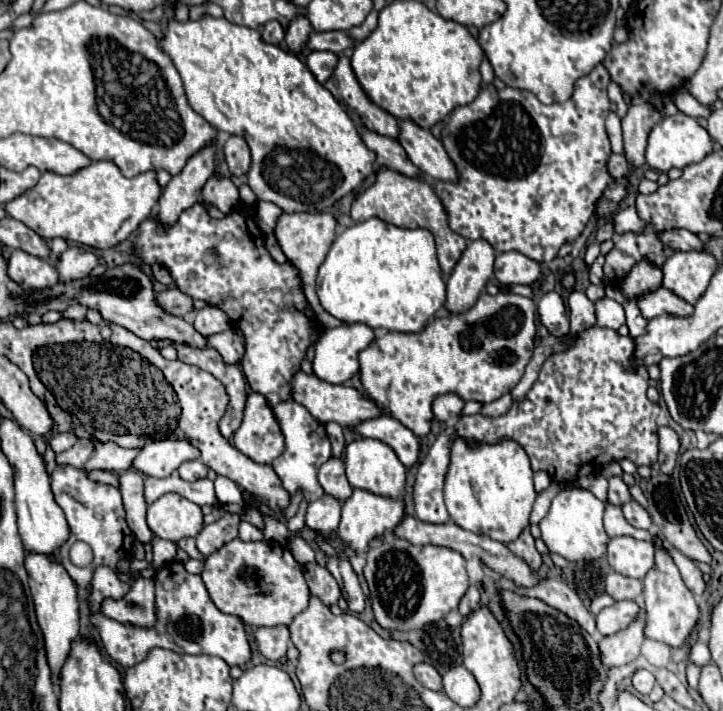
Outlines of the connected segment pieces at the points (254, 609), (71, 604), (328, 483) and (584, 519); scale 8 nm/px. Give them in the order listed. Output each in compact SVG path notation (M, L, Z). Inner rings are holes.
M234 538L232 542L224 544L216 552L212 552L202 570L202 580L210 592L212 602L226 614L234 614L242 618L242 622L250 626L290 626L296 614L300 614L308 606L308 584L304 580L304 568L290 556L288 548L270 542L244 542Z
M26 554L26 570L30 574L30 592L34 600L36 620L44 636L44 648L46 648L46 660L52 670L52 678L56 680L60 676L60 668L66 662L74 638L78 638L80 628L80 616L78 616L78 598L76 598L76 584L64 570L60 562L54 558L42 556L42 554Z
M332 456L330 460L326 460L326 464L322 464L320 472L318 472L318 480L322 484L322 488L326 490L326 494L338 498L338 500L346 500L352 494L352 486L346 478L344 472L344 460Z
M568 488L556 494L552 500L548 516L540 522L542 540L550 548L552 554L560 554L570 562L578 560L596 560L606 552L608 534L602 526L604 502L600 502L590 490L584 488Z

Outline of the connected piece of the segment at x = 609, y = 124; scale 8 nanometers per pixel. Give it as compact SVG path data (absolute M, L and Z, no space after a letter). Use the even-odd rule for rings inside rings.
M610 112L608 118L606 118L606 132L608 132L608 140L610 140L610 146L616 154L622 152L622 128L620 128L620 118Z

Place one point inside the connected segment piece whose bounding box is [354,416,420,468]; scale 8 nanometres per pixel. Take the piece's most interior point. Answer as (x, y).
(406, 444)

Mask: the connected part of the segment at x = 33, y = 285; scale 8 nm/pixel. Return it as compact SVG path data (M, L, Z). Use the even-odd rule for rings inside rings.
M12 250L8 262L10 278L18 282L24 290L42 290L58 282L58 270L54 268L54 264L38 256L30 256L22 250Z

